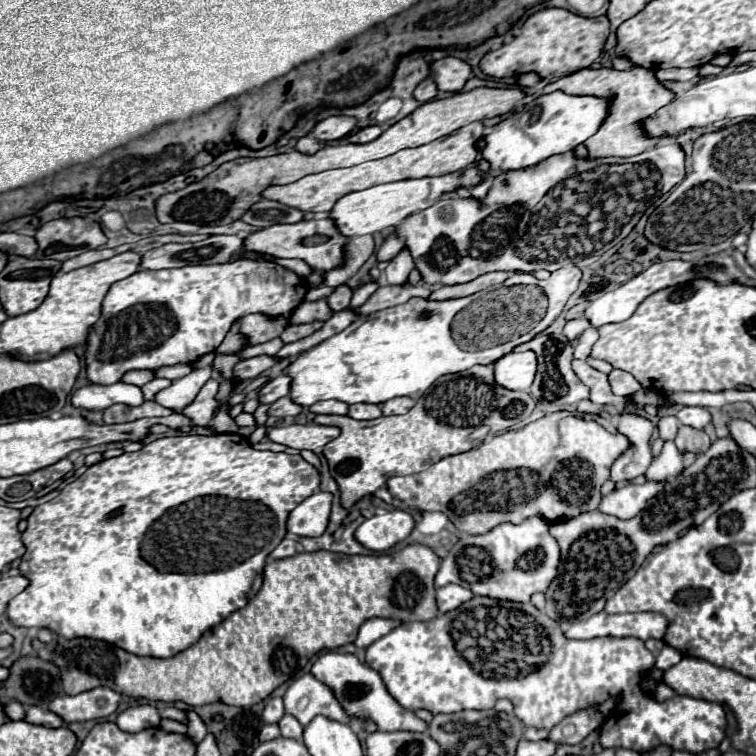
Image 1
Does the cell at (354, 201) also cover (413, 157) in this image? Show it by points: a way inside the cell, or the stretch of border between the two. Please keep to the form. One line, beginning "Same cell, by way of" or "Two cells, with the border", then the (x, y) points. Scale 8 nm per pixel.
Two cells, with the border (329, 213), (334, 203), (341, 196), (349, 194), (349, 192), (366, 190), (371, 186), (398, 182), (399, 180), (433, 177)

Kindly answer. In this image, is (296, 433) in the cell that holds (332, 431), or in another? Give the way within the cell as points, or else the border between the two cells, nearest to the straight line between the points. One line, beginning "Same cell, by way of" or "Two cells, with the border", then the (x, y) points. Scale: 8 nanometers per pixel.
Same cell, by way of (295, 430)

